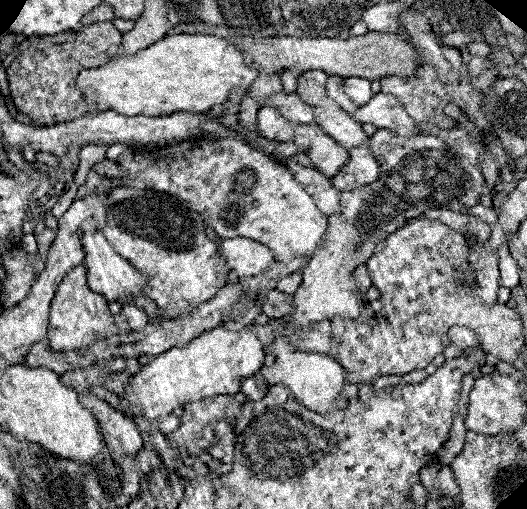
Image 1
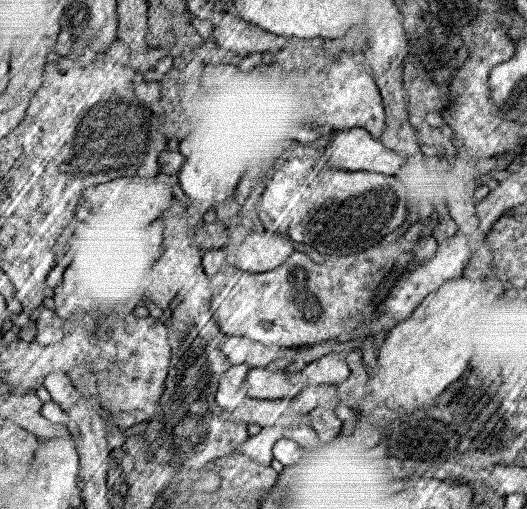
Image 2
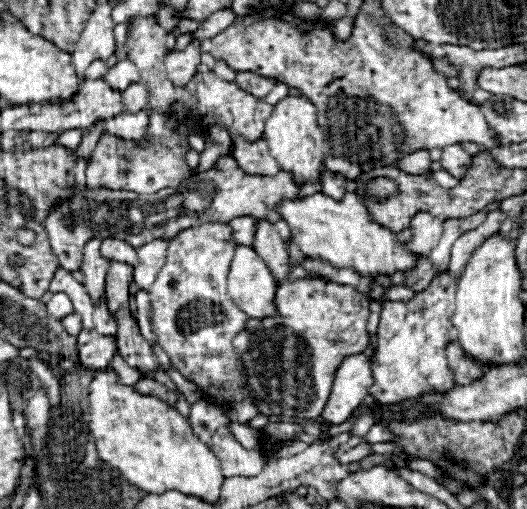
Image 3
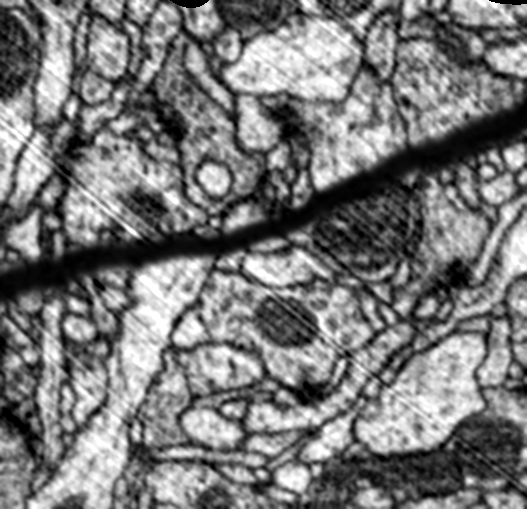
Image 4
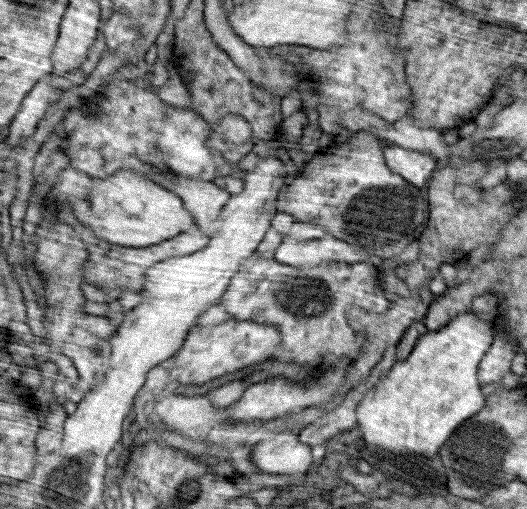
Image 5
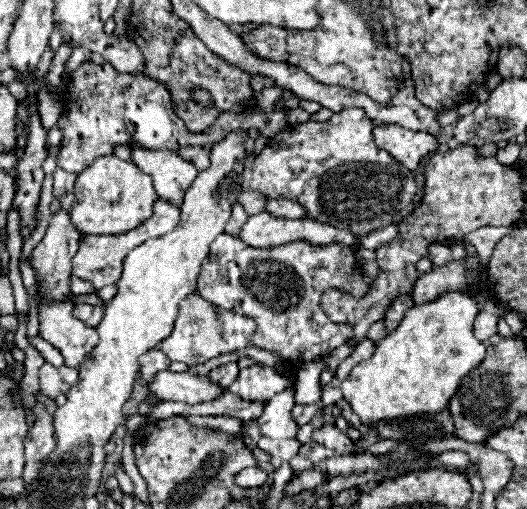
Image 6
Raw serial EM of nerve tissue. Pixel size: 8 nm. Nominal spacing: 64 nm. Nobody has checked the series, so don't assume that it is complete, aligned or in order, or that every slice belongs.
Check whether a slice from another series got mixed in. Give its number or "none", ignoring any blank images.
none

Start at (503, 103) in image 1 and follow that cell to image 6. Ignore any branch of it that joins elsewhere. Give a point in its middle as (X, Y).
(191, 472)

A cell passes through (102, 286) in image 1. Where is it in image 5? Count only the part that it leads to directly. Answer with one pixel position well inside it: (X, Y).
(416, 169)

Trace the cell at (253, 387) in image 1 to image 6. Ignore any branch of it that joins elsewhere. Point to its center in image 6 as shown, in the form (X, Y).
(200, 159)

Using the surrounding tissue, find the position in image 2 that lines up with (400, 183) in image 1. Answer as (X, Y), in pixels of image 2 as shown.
(195, 410)

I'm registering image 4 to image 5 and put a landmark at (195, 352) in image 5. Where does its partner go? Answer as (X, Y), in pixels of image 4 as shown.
(187, 367)

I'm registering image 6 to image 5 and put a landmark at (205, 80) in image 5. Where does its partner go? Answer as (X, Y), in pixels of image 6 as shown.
(164, 47)

